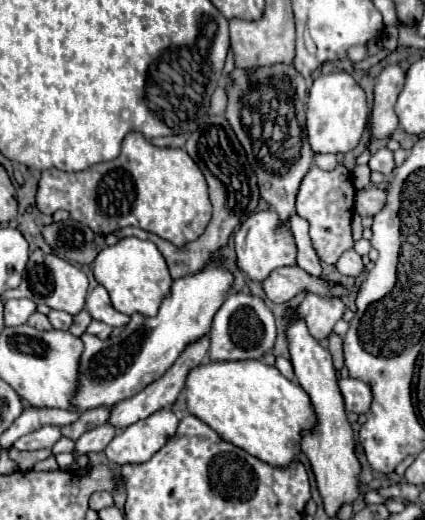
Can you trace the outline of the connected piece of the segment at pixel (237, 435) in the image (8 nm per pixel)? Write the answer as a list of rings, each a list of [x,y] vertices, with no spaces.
[[[219,361],[195,367],[187,377],[187,407],[189,411],[205,421],[213,431],[219,433],[221,439],[241,447],[253,457],[273,465],[287,467],[301,453],[301,431],[305,427],[313,427],[313,407],[309,407],[309,395],[301,391],[301,385],[285,379],[277,367],[265,365],[263,361]]]

